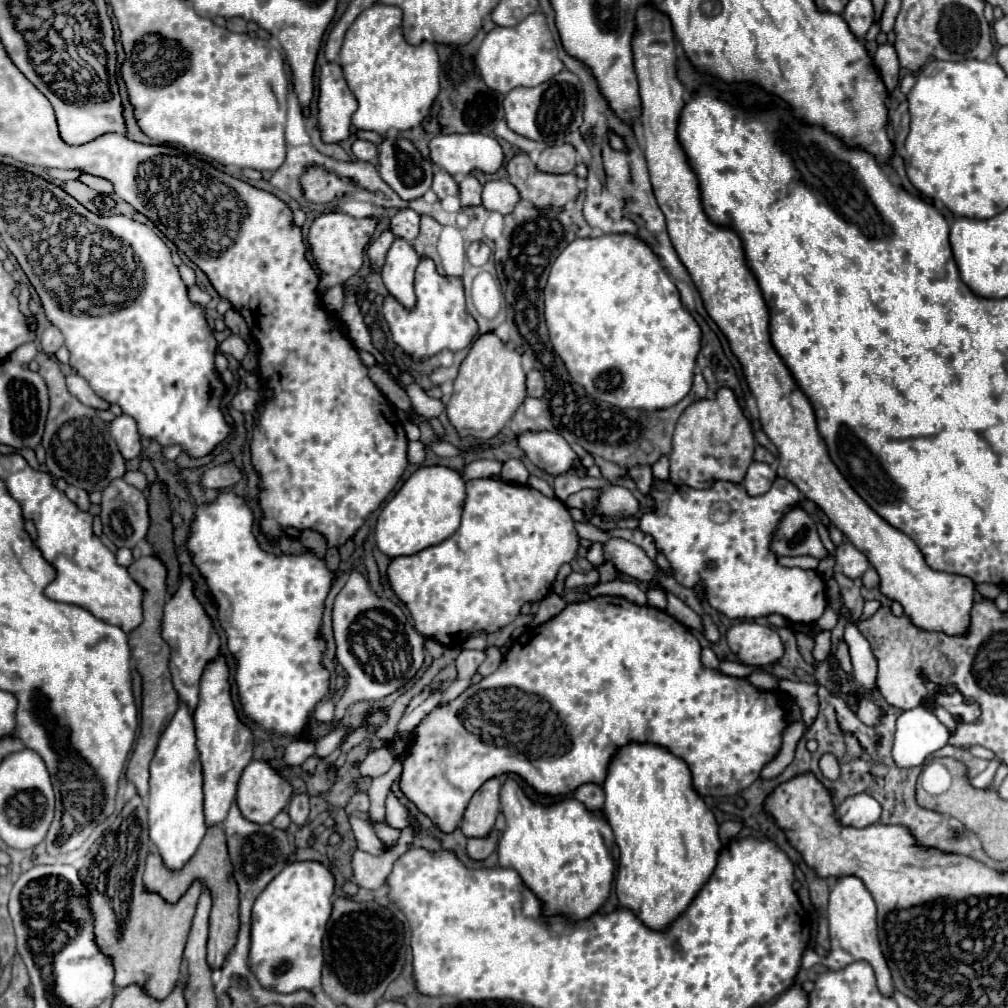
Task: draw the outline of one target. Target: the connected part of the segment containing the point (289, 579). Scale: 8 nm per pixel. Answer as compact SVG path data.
M221 492L217 500L197 506L191 522L191 534L187 538L187 550L193 556L195 568L207 582L209 594L215 600L219 624L227 634L227 646L237 660L235 682L239 690L239 702L247 718L261 728L285 738L303 736L311 710L327 698L329 670L321 664L327 644L321 636L321 618L325 610L325 598L331 590L335 574L327 568L325 558L319 558L313 550L303 554L269 554L253 540L253 512L245 498L235 492Z

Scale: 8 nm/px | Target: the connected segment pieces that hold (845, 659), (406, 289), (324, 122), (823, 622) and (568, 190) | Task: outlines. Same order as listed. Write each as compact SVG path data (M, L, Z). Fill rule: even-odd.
M841 640L837 644L837 650L835 650L835 658L839 660L839 666L845 670L845 672L851 672L851 660L849 660L849 646L845 640Z
M395 238L387 256L385 264L381 266L381 276L391 292L403 306L415 306L415 292L413 292L413 274L419 264L419 256L415 248L405 238Z
M327 62L321 68L317 110L321 140L325 144L339 144L349 138L351 116L357 110L357 100L343 78L341 66L335 62Z
M827 606L825 612L823 612L823 616L817 620L817 626L819 626L821 630L831 630L831 628L837 624L837 620L839 620L839 614L837 614L831 606Z
M515 154L507 164L509 182L519 190L519 196L537 208L555 206L561 208L567 202L575 200L579 194L577 176L569 174L547 174L539 172L535 162L525 154Z

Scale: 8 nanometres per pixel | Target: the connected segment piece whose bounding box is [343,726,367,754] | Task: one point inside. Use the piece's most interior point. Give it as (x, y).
(355, 736)

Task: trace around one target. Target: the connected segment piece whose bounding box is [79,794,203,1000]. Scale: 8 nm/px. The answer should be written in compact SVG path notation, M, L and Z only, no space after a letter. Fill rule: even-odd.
M135 794L119 812L115 818L115 828L111 828L107 834L101 834L97 840L99 844L91 846L91 866L79 868L79 878L83 884L87 884L87 890L91 896L87 896L87 908L91 908L91 916L95 916L95 944L111 956L111 962L115 964L115 986L125 988L131 984L139 984L147 996L155 1000L167 998L173 988L179 982L179 966L183 958L183 948L189 936L191 920L195 914L197 900L201 896L203 884L193 882L191 888L185 892L185 896L177 904L167 904L157 894L149 894L143 890L141 876L145 868L147 848L149 848L149 836L147 836L147 808L143 806L143 800Z

